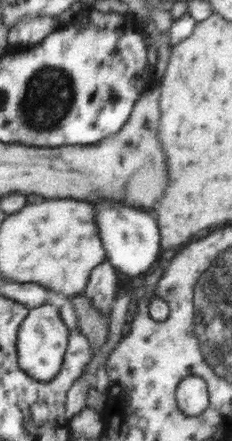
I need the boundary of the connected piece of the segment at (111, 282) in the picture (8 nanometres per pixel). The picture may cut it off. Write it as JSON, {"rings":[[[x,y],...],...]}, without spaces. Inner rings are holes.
{"rings":[[[109,260],[105,261],[92,271],[92,277],[83,295],[93,300],[93,304],[103,311],[103,314],[110,315],[111,303],[115,301],[119,288],[117,281],[119,277],[117,277],[115,266]]]}

